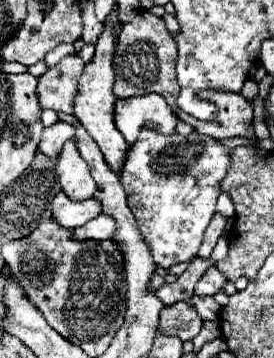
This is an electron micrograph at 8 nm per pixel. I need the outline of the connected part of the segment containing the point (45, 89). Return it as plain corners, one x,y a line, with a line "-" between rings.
76,54
66,56
58,66
46,70
38,78
38,102
42,108
50,108
54,112
72,114
74,112
74,96
78,90
78,80
82,74
82,58

